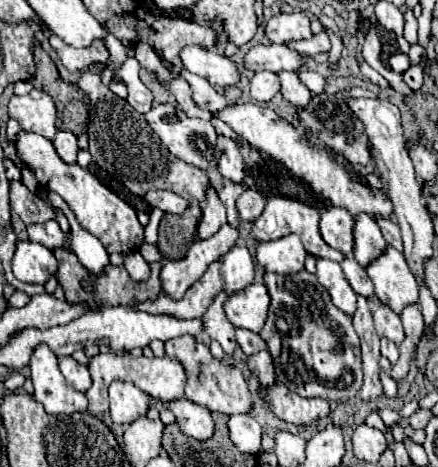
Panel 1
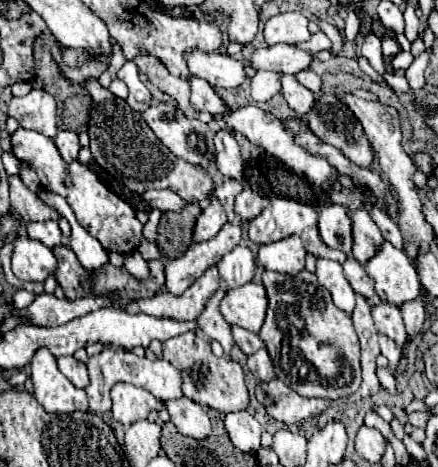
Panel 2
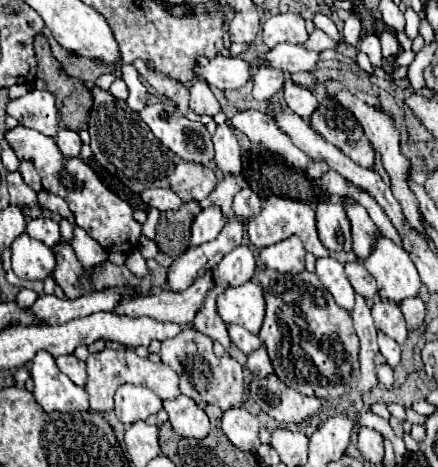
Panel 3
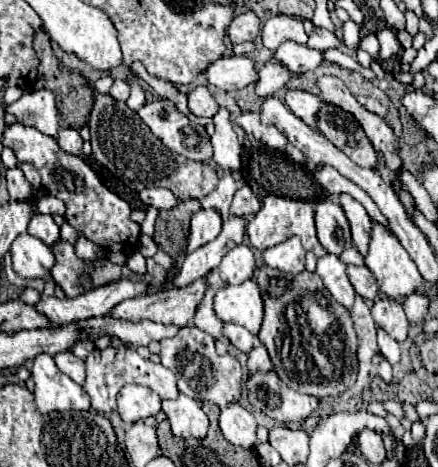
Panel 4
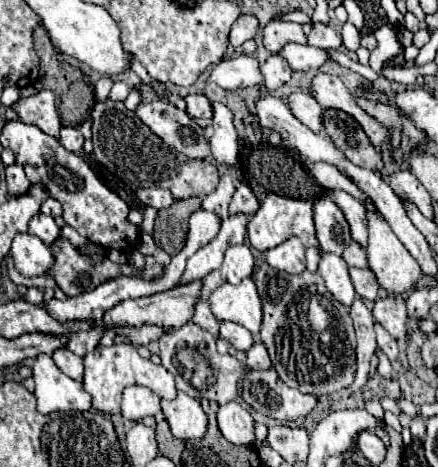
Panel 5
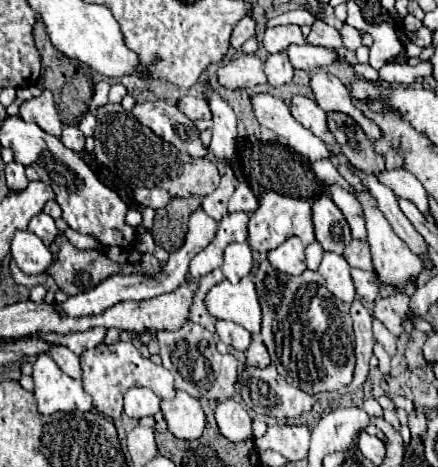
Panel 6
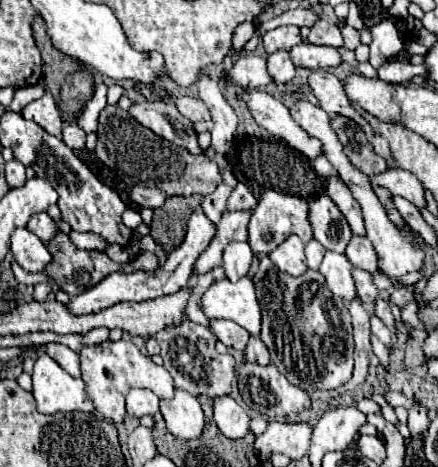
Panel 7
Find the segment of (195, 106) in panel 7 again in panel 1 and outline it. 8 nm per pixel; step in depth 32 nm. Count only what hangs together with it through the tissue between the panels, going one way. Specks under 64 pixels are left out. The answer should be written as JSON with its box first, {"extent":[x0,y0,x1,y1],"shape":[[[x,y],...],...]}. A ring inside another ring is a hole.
{"extent":[182,72,242,114],"shape":[[[184,72],[182,78],[188,80],[188,84],[192,86],[192,100],[194,100],[200,108],[204,108],[204,110],[208,110],[208,112],[212,112],[212,114],[224,110],[228,104],[232,104],[232,102],[242,94],[240,88],[226,88],[228,96],[218,94],[216,88],[212,88],[204,78],[194,76],[194,74],[190,74],[190,72]]]}

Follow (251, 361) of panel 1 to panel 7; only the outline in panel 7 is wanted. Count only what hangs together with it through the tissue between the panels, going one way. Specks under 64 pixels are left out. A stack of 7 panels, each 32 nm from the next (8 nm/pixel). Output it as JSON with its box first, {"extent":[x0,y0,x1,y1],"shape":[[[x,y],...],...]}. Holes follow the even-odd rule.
{"extent":[244,336,270,366],"shape":[[[250,336],[250,342],[248,342],[244,354],[246,354],[246,360],[252,360],[252,362],[256,362],[256,364],[260,364],[260,366],[270,364],[268,348],[266,348],[266,344],[264,344],[260,338],[256,338],[256,336]]]}

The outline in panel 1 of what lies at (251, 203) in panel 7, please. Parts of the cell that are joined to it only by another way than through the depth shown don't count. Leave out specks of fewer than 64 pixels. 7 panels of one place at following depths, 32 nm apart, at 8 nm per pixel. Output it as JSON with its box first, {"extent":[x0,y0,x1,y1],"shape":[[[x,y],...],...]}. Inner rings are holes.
{"extent":[236,188,266,222],"shape":[[[246,188],[240,194],[240,198],[236,200],[236,210],[238,210],[238,214],[240,214],[242,220],[252,222],[252,220],[256,220],[262,214],[264,204],[266,204],[266,198],[260,192],[254,192],[254,190]]]}

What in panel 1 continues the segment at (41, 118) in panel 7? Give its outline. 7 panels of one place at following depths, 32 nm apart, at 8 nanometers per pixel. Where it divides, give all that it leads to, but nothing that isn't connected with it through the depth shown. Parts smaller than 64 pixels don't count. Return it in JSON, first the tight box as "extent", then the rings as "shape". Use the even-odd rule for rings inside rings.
{"extent":[8,90,56,140],"shape":[[[32,90],[26,96],[12,96],[8,114],[20,122],[22,130],[42,134],[48,140],[56,134],[56,104],[44,90]]]}

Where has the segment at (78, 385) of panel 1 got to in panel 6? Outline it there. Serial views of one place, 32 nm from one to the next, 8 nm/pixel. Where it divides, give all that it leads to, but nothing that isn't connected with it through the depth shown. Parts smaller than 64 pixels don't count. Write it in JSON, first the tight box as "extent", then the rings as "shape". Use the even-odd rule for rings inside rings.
{"extent":[50,346,82,378],"shape":[[[50,346],[50,356],[54,358],[54,362],[72,378],[80,378],[82,370],[80,370],[80,358],[68,350],[66,346]]]}

